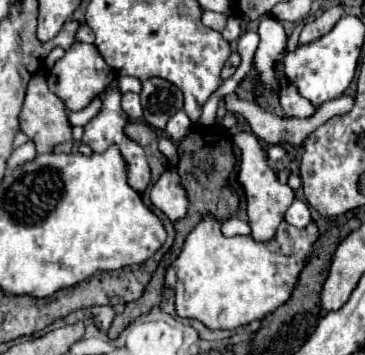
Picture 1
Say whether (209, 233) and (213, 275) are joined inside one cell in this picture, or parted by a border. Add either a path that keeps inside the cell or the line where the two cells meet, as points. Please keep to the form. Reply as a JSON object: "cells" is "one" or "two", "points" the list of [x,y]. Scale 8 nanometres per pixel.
{"cells":"one","points":[[201,254]]}

